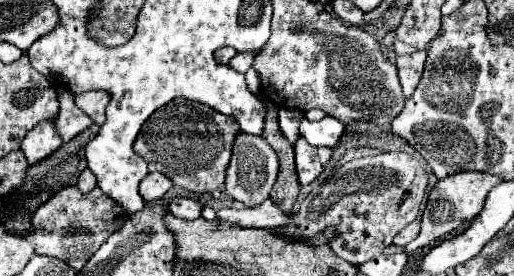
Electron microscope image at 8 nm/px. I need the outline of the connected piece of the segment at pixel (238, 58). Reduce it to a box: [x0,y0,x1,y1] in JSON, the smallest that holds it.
[229,50,259,72]

